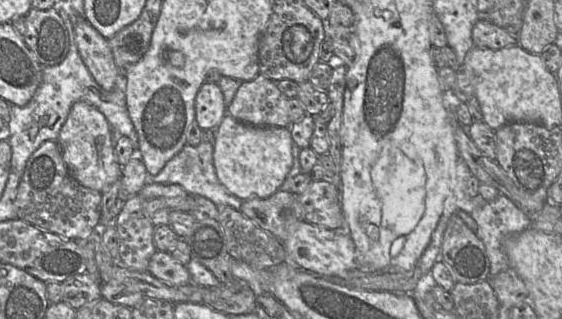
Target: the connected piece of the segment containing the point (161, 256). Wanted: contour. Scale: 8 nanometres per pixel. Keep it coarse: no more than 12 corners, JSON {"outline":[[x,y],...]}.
{"outline":[[156,251],[148,271],[170,286],[192,282],[186,266]]}

